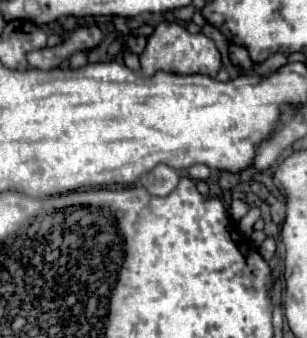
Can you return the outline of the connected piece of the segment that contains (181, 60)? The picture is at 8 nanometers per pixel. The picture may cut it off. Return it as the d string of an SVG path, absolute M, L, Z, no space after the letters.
M163 21L153 29L153 33L147 39L145 51L141 53L141 73L145 77L153 75L155 71L167 71L177 75L201 73L201 75L215 77L219 67L221 67L221 55L209 37L205 37L203 33L191 35L179 23L169 23L169 21Z

